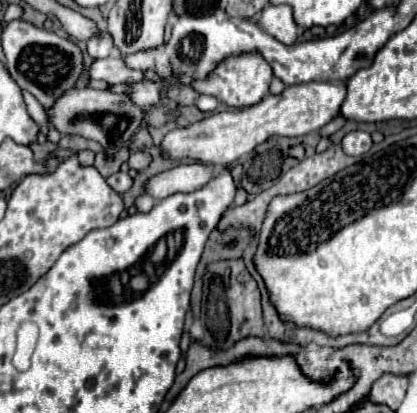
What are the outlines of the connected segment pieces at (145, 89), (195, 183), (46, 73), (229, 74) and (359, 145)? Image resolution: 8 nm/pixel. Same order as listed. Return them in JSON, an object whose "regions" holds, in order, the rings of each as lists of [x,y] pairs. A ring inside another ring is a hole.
{"regions":[[[[139,82],[139,84],[131,84],[131,92],[129,96],[133,98],[133,102],[137,102],[137,106],[141,106],[143,110],[159,104],[159,90],[165,90],[167,82]]],[[[213,164],[177,166],[151,178],[147,190],[155,200],[163,200],[175,192],[193,192],[209,182],[209,178],[213,178]]],[[[13,20],[3,28],[3,52],[7,60],[7,70],[13,80],[33,94],[37,102],[49,112],[57,98],[75,88],[83,74],[83,52],[69,38],[57,36],[53,30],[37,28],[25,20]]],[[[245,52],[245,54],[237,54],[237,56],[227,56],[223,62],[219,62],[215,66],[215,70],[207,78],[191,80],[189,86],[193,90],[197,90],[199,94],[215,96],[217,100],[225,102],[227,106],[245,108],[245,106],[253,106],[253,104],[261,102],[263,96],[267,96],[271,78],[273,78],[273,70],[263,56],[257,52]]],[[[355,130],[355,132],[349,132],[341,140],[341,146],[343,146],[345,154],[349,154],[349,156],[361,156],[361,154],[369,152],[369,148],[373,146],[373,142],[371,142],[371,136],[367,132]]]]}

